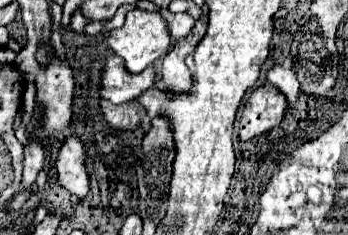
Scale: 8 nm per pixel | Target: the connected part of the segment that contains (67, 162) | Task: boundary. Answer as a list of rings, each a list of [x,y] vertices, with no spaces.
[[[70,135],[60,147],[54,163],[58,185],[80,199],[84,199],[90,189],[90,173],[86,167],[86,159],[86,141],[78,135]]]

